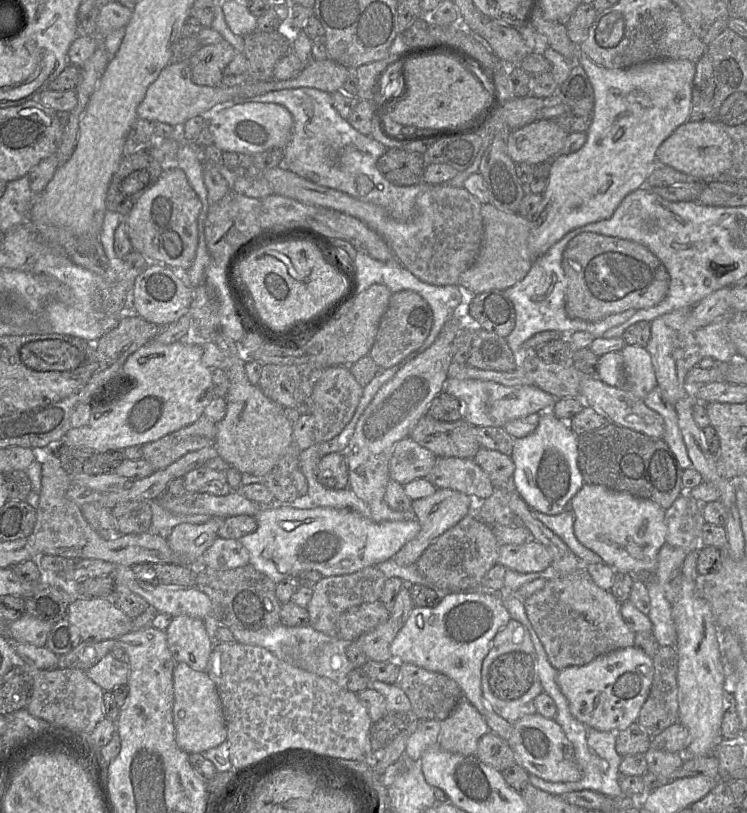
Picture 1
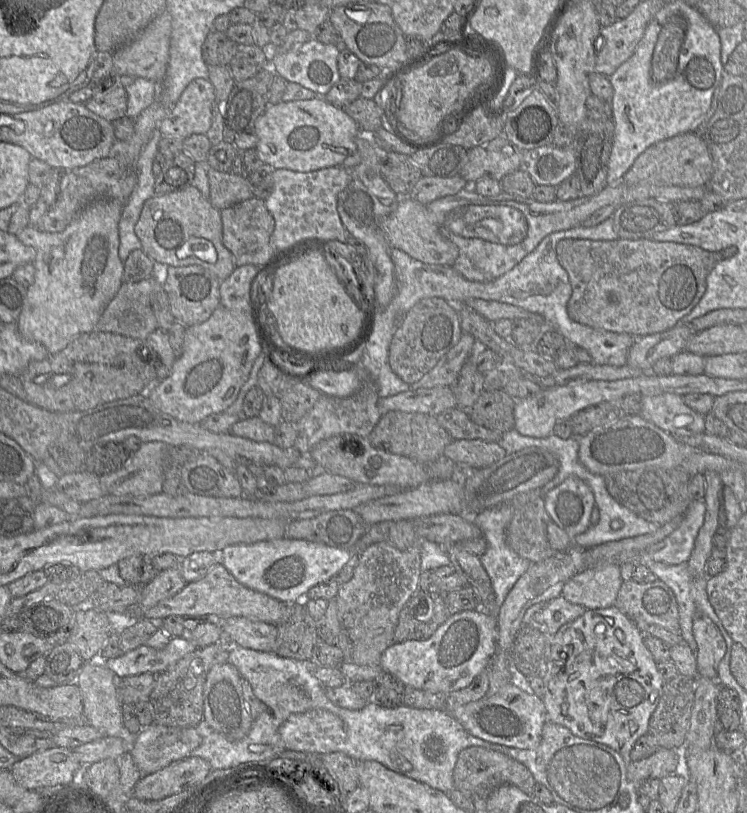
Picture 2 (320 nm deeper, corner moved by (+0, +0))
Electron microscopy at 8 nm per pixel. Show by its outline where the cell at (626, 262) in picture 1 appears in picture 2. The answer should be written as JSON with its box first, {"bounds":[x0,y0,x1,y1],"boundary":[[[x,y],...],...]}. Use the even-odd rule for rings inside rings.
{"bounds":[556,239,717,337],"boundary":[[[563,239],[557,244],[556,255],[572,286],[572,295],[567,303],[570,319],[596,329],[634,337],[662,332],[677,325],[699,303],[706,291],[706,279],[717,262],[717,252],[653,239]]]}

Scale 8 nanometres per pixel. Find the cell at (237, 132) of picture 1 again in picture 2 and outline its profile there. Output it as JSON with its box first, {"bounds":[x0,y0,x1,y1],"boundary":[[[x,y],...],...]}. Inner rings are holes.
{"bounds":[254,99,360,172],"boundary":[[[304,99],[268,105],[257,118],[254,131],[258,137],[255,147],[260,159],[271,169],[310,172],[340,166],[356,151],[360,128],[344,110],[326,99]]]}

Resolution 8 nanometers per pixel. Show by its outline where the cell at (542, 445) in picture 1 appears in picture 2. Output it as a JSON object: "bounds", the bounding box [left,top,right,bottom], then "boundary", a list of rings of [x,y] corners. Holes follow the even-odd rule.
{"bounds":[543,477,595,539],"boundary":[[[568,477],[561,484],[548,490],[543,495],[543,500],[551,520],[562,528],[571,539],[590,527],[590,516],[595,506],[594,494],[591,488],[580,478]]]}

